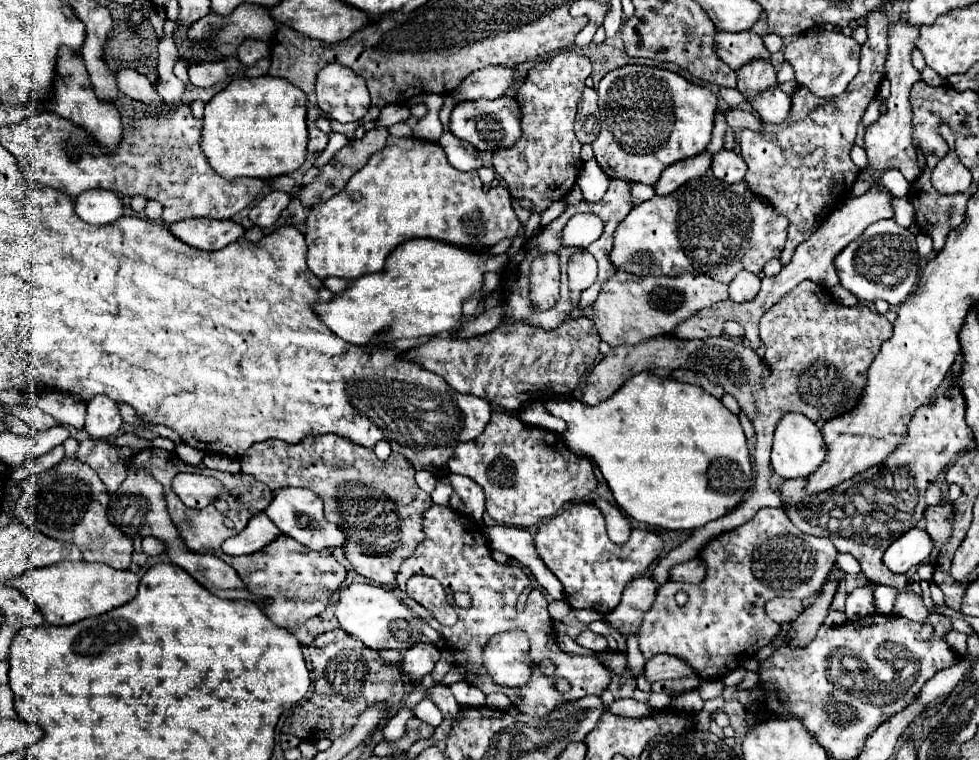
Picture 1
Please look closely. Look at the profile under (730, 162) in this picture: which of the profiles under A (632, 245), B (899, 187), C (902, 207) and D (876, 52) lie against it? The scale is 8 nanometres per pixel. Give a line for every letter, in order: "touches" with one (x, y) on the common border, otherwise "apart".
A: touches (723, 180)
B: apart
C: apart
D: touches (746, 165)

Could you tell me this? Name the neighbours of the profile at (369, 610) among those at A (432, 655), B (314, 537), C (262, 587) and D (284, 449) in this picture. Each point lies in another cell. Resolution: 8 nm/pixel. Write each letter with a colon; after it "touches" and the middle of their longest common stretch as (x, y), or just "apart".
A: touches (409, 648)
B: apart
C: touches (338, 592)
D: touches (374, 583)

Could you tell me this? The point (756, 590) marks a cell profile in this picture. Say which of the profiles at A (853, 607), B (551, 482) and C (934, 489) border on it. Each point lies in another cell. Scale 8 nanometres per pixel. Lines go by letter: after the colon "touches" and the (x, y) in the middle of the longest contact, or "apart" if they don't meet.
A: apart
B: apart
C: apart

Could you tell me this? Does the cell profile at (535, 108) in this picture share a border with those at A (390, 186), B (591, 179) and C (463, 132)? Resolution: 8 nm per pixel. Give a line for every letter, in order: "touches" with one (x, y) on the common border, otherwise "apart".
A: touches (508, 191)
B: touches (579, 172)
C: touches (521, 127)

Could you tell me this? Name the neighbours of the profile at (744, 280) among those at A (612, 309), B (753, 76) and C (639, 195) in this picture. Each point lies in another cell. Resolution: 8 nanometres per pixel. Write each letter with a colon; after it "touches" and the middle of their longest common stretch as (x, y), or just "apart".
A: touches (728, 292)
B: apart
C: apart

